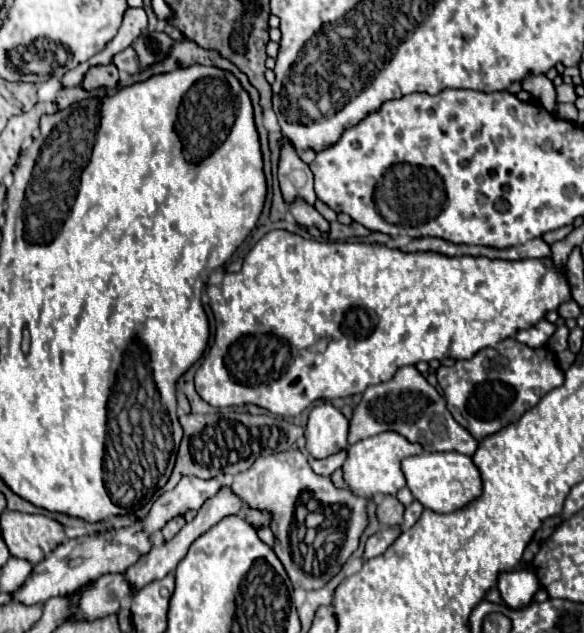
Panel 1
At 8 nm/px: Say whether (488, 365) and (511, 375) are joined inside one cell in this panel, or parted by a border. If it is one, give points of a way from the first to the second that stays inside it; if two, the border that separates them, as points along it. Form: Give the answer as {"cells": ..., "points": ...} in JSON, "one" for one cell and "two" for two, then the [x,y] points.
{"cells":"one","points":[[510,376]]}

